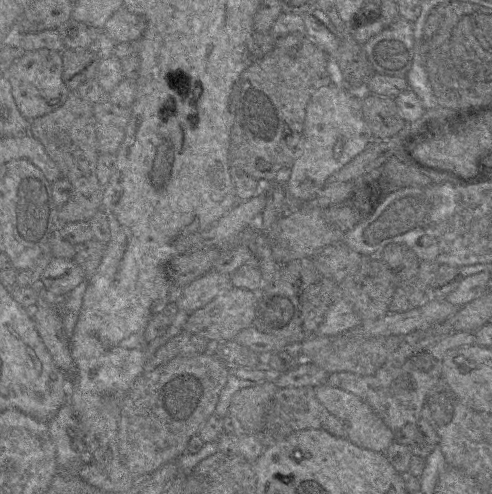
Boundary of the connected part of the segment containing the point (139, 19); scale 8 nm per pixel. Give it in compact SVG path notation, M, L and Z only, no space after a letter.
M122 7L106 21L103 31L116 43L135 41L142 37L146 23L144 16Z

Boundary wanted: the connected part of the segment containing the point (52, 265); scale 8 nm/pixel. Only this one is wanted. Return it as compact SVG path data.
M53 257L39 283L53 296L66 296L84 280L85 272L73 260Z

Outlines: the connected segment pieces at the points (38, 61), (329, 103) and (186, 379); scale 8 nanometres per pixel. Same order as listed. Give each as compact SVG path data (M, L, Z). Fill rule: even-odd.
M46 48L23 52L12 62L5 76L11 84L11 93L20 113L27 119L33 120L48 114L64 104L70 90L62 78L63 64L61 52Z
M332 83L313 93L306 106L303 151L293 163L285 185L290 198L307 201L315 197L327 184L330 175L375 140L363 118L361 98L352 95L346 87Z
M209 353L177 357L141 374L121 403L118 451L127 470L136 477L149 476L184 454L190 439L214 415L228 376L227 366Z

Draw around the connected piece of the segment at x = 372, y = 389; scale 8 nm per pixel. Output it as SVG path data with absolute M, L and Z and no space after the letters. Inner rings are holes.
M474 333L406 335L399 347L373 374L362 376L351 372L328 375L327 384L350 392L366 402L392 431L406 424L416 424L421 419L424 401L432 387L441 378L443 358L447 351L476 345Z

